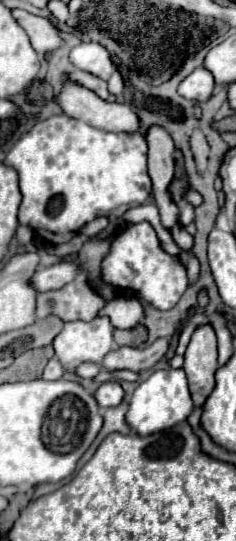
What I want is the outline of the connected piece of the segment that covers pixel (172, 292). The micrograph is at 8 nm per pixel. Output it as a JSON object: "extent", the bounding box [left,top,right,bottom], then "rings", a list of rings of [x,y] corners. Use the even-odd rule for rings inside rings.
{"extent":[101,223,189,309],"rings":[[[137,223],[137,225],[127,225],[121,233],[117,233],[111,251],[103,259],[103,271],[101,277],[105,283],[121,287],[121,289],[131,289],[137,293],[141,301],[151,303],[157,309],[171,309],[181,295],[185,293],[189,281],[187,281],[187,271],[181,265],[181,261],[173,255],[167,255],[159,247],[159,239],[149,223]]]}

